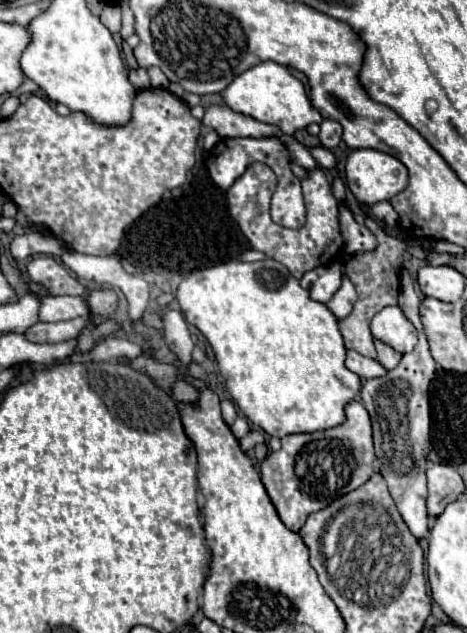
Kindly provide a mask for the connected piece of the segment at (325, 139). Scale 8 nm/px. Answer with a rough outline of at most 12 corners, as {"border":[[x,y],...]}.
{"border":[[322,121],[318,139],[326,149],[342,141],[338,121]]}

